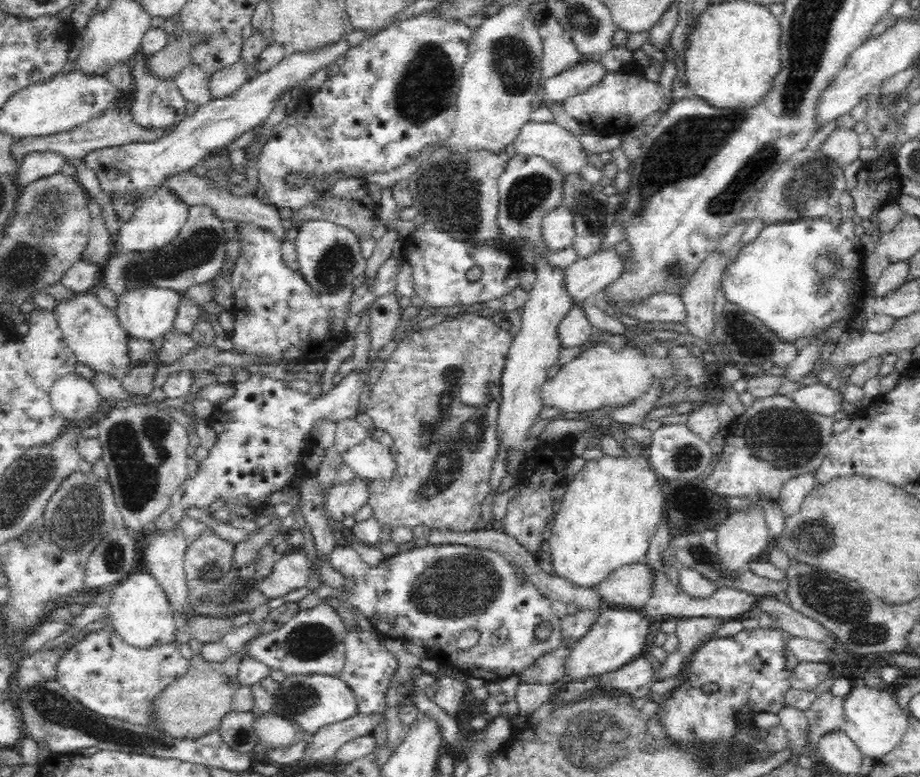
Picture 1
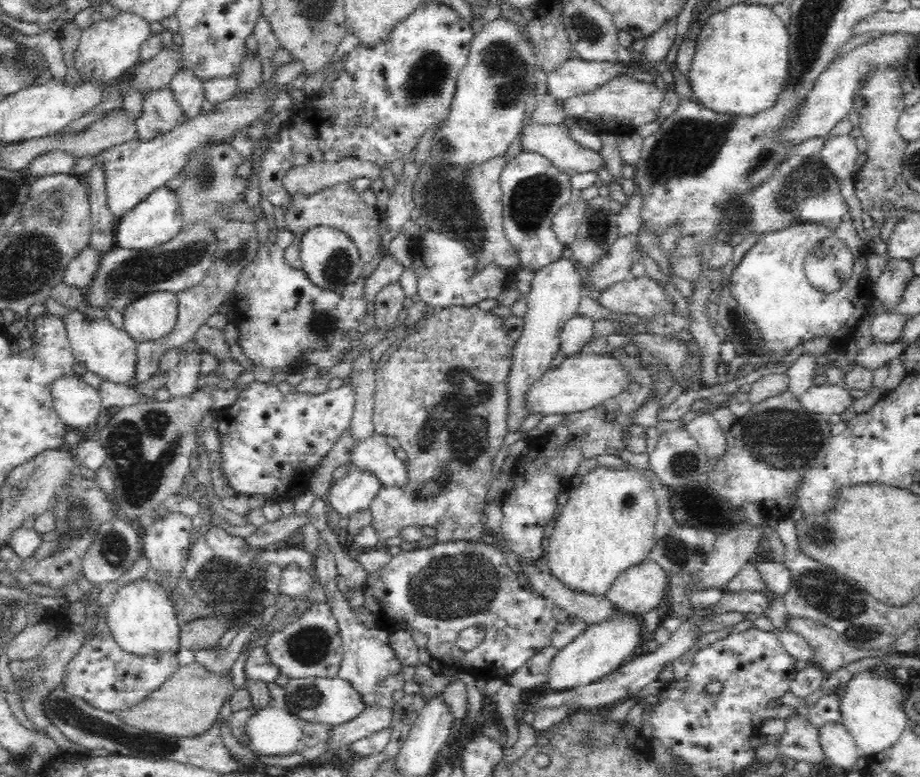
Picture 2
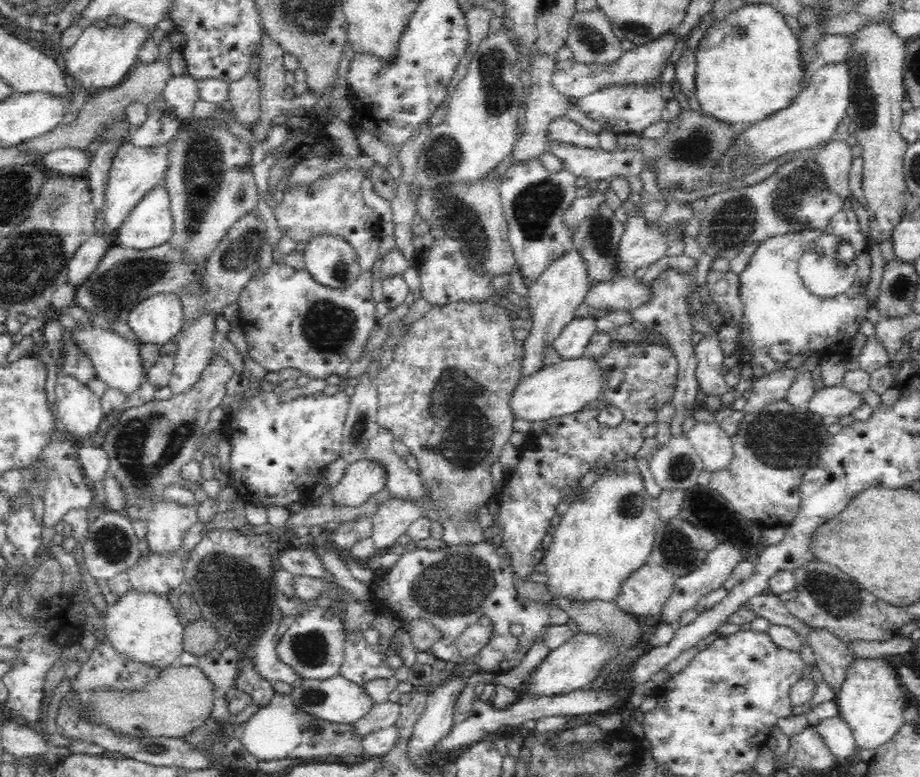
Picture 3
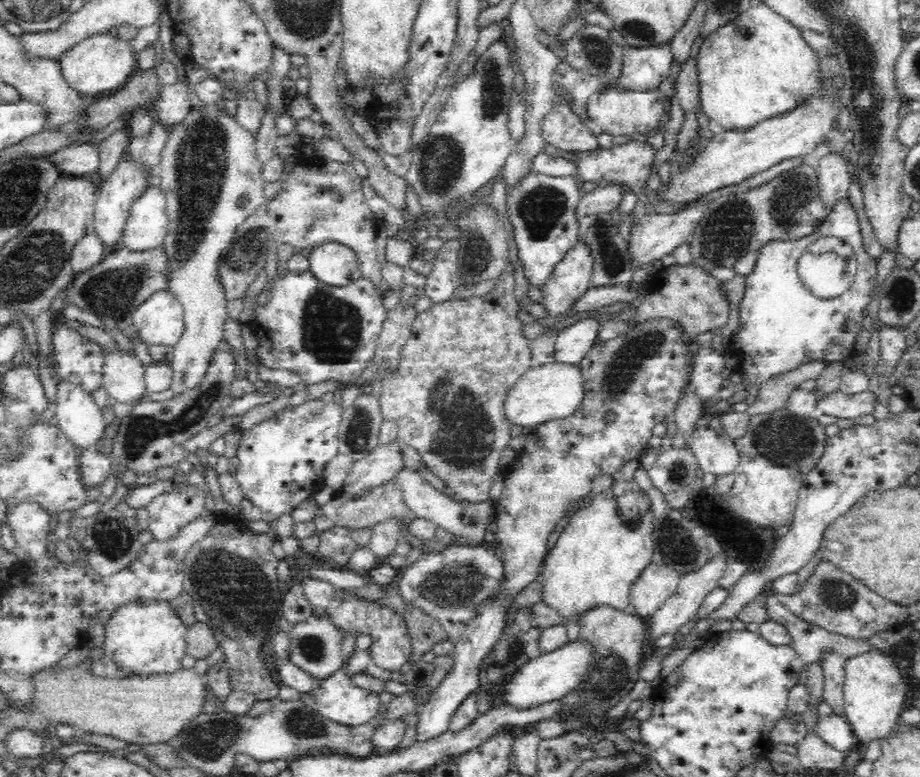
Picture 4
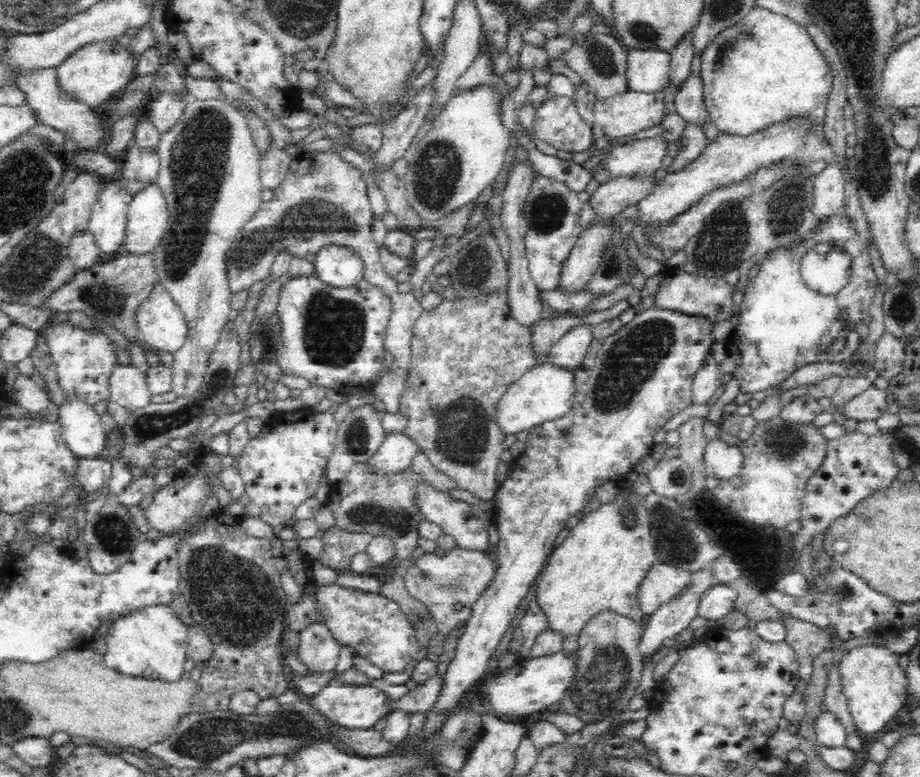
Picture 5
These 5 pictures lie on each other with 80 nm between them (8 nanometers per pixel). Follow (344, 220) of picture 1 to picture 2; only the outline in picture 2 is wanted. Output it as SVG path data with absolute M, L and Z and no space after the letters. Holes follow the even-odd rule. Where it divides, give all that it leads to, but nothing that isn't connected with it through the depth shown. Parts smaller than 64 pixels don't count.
M348 182L337 184L332 188L321 190L311 195L300 195L299 199L288 208L284 209L287 227L292 234L302 234L306 226L310 224L331 224L340 230L346 231L357 244L361 259L366 263L370 262L379 248L379 225L382 220L379 218L380 211L364 203L361 195L349 187Z

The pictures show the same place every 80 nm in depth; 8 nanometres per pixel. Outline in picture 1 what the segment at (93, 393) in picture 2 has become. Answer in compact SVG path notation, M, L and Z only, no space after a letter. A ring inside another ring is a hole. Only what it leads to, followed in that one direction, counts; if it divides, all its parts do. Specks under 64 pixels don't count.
M74 370L54 381L49 392L51 403L68 420L78 421L97 410L102 396L90 380Z

